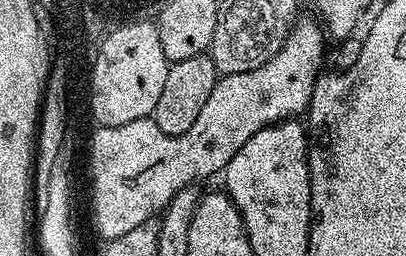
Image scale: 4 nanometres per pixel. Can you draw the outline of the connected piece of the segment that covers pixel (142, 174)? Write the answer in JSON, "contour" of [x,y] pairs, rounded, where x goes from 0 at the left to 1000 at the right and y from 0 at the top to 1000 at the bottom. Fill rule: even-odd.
{"contour":[[[761,66],[717,90],[685,203],[655,250],[616,281],[549,293],[532,316],[527,359],[517,359],[485,469],[456,523],[419,531],[367,453],[232,527],[236,586],[222,621],[227,852],[256,938],[310,922],[340,875],[377,863],[448,734],[493,719],[500,695],[530,680],[534,691],[626,516],[756,434],[798,258],[803,160],[798,105],[776,66]]]}

